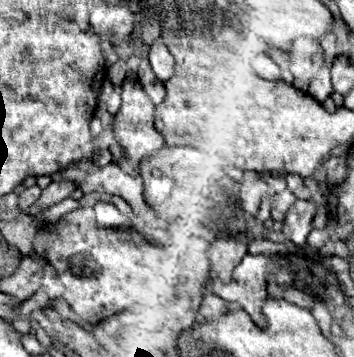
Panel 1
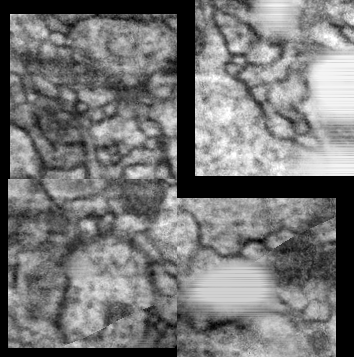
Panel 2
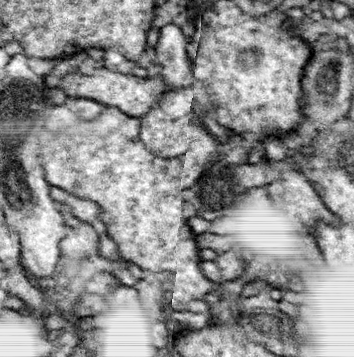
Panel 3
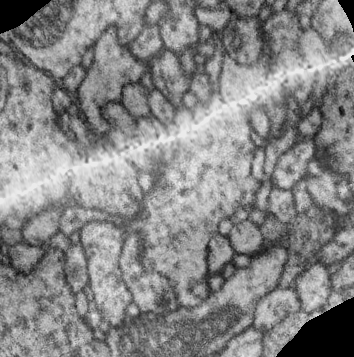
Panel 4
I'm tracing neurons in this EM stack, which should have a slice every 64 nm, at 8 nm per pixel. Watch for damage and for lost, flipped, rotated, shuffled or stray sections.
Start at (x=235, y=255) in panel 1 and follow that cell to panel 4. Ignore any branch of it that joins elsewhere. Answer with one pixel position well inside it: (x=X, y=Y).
(x=135, y=97)

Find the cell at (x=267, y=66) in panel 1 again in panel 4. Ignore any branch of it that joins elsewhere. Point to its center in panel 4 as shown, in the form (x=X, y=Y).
(x=221, y=253)

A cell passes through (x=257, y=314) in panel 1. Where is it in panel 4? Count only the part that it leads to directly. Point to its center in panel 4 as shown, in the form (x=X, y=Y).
(x=114, y=66)

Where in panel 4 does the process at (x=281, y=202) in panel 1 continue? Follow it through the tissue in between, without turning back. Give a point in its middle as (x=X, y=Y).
(x=201, y=85)

